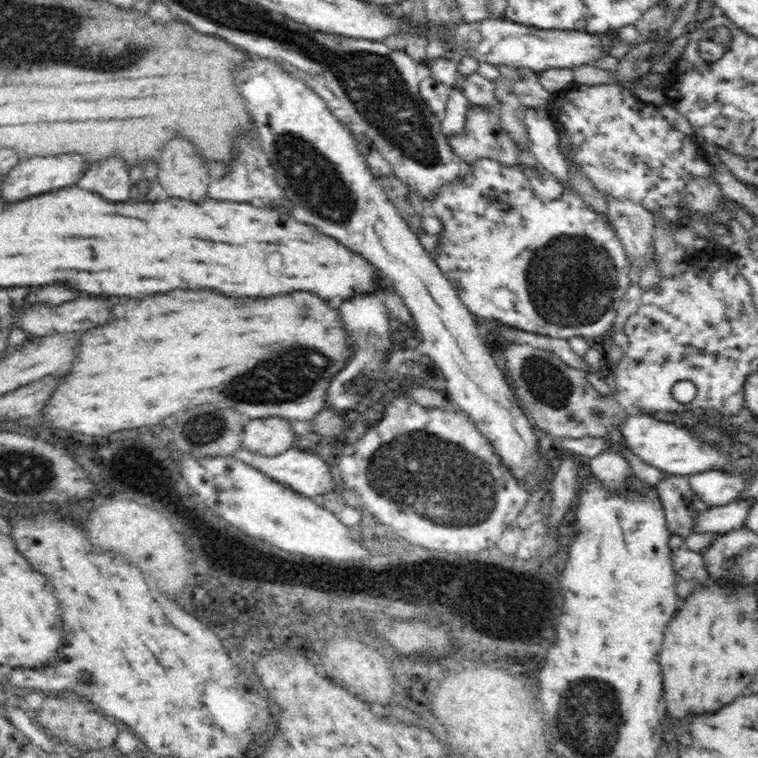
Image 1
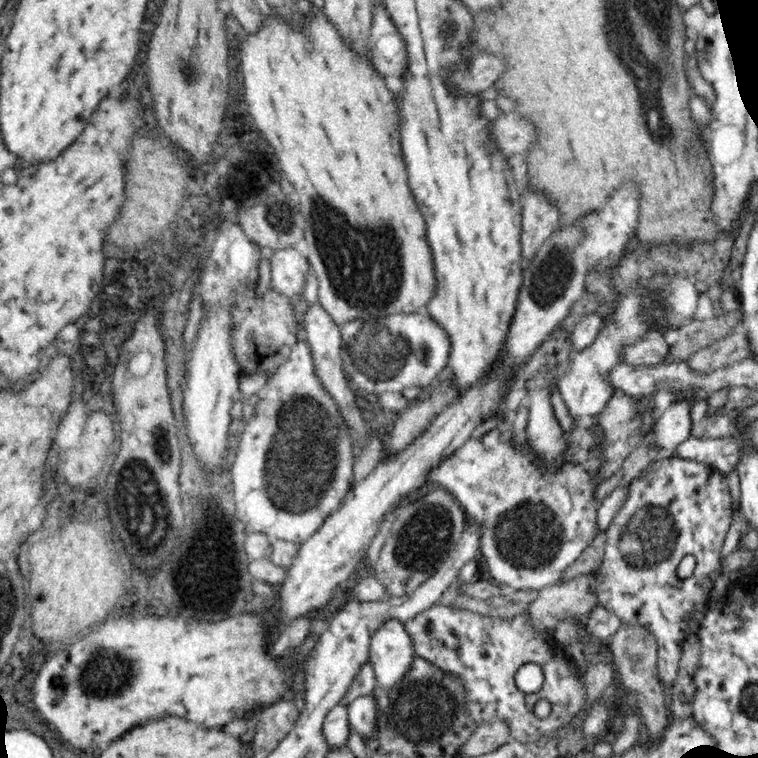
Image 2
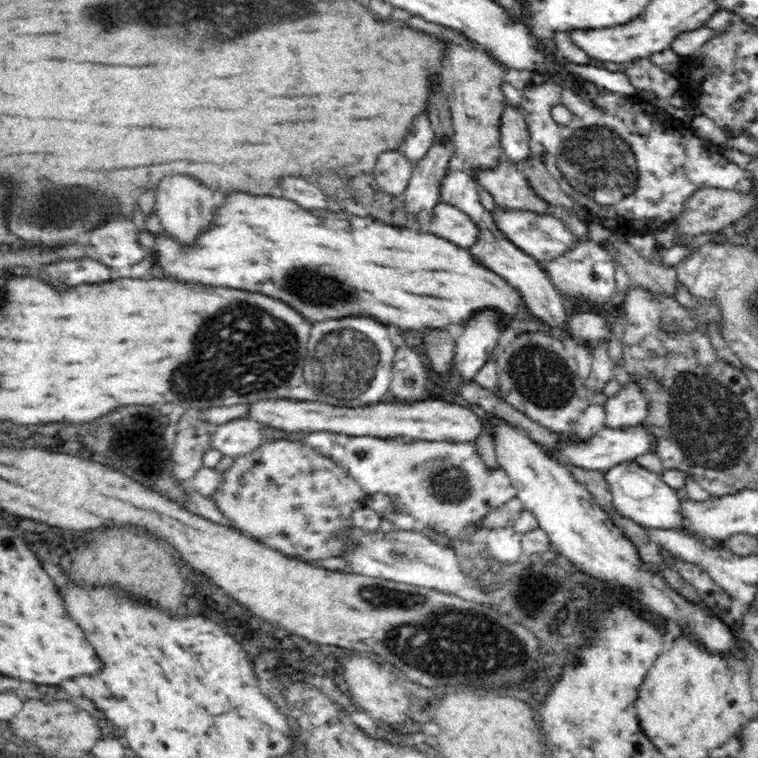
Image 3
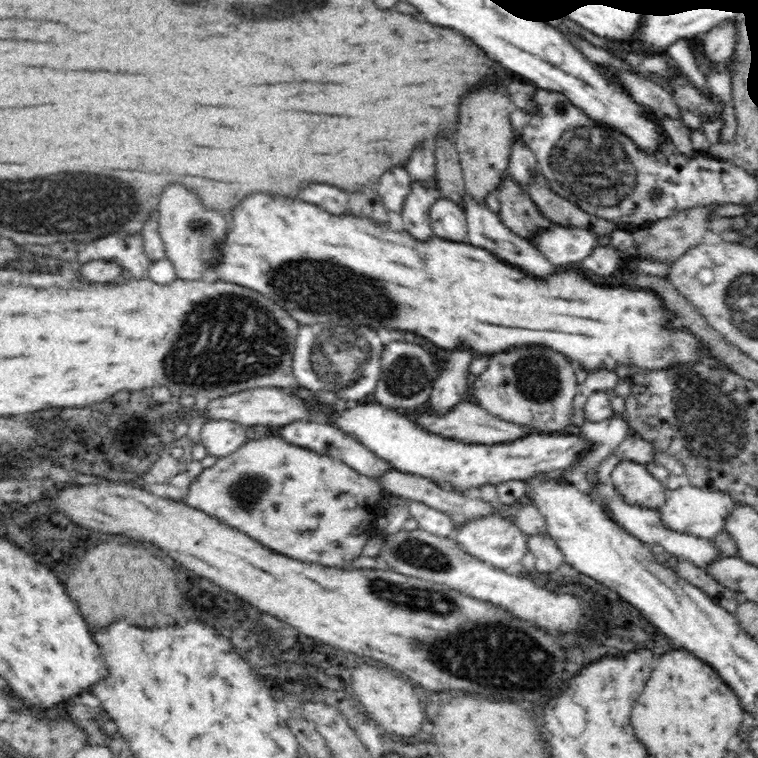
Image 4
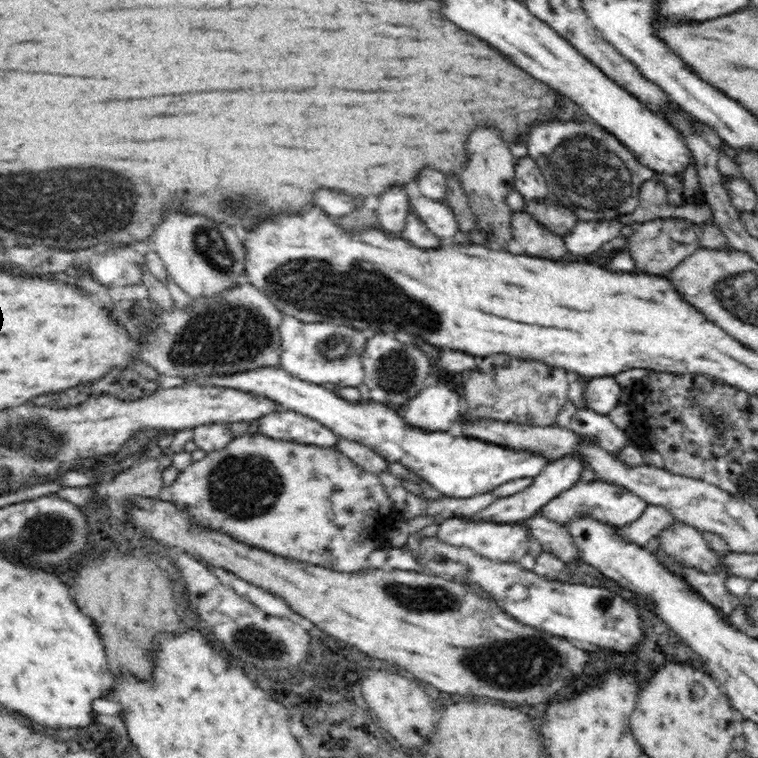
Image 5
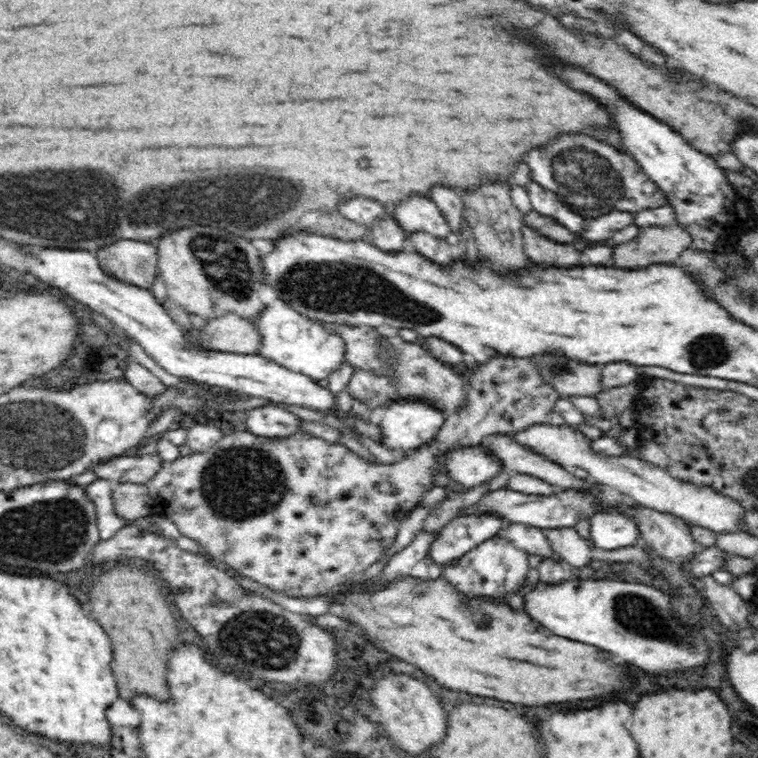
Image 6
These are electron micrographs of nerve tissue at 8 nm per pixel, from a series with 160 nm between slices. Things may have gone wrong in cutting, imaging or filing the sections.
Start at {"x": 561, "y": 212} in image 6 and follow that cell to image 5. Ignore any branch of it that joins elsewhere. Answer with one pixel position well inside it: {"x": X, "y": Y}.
{"x": 529, "y": 181}

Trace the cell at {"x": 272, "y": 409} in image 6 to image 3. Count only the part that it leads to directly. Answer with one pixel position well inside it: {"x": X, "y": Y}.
{"x": 445, "y": 486}

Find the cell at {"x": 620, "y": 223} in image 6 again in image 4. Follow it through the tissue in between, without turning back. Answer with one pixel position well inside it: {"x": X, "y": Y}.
{"x": 562, "y": 244}

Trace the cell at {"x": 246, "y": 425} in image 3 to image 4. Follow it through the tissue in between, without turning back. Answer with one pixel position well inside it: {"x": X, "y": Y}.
{"x": 222, "y": 438}

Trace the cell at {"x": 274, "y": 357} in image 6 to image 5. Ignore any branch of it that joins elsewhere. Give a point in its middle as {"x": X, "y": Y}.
{"x": 318, "y": 353}

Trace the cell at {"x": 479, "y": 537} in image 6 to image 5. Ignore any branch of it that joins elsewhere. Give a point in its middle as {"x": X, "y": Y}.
{"x": 559, "y": 476}

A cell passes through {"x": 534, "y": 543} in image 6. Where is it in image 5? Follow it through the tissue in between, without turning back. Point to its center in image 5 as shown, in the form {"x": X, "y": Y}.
{"x": 503, "y": 543}

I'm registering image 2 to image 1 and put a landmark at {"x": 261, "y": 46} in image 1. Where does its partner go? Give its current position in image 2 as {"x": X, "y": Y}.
{"x": 668, "y": 176}

